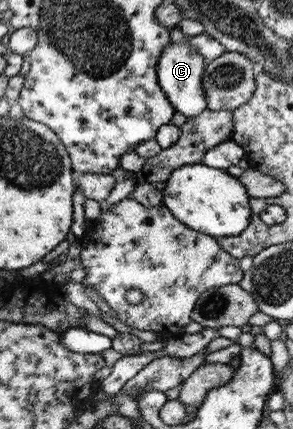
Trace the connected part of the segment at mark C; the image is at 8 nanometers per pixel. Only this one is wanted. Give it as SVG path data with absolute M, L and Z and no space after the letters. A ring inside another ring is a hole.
M168 43L157 59L157 81L160 90L164 92L173 111L179 111L187 117L199 114L205 107L205 97L202 90L202 75L206 59L198 55L192 45L184 43Z

